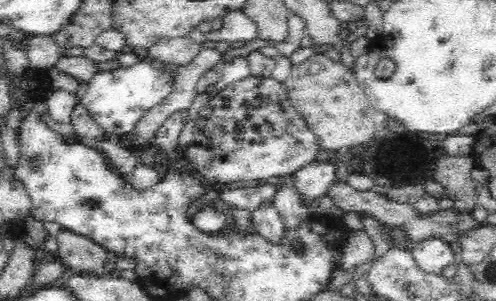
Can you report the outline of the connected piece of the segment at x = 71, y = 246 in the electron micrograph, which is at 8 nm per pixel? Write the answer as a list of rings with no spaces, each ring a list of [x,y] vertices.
[[[63,229],[55,237],[58,243],[55,257],[72,273],[100,273],[106,262],[106,252],[100,245]]]

